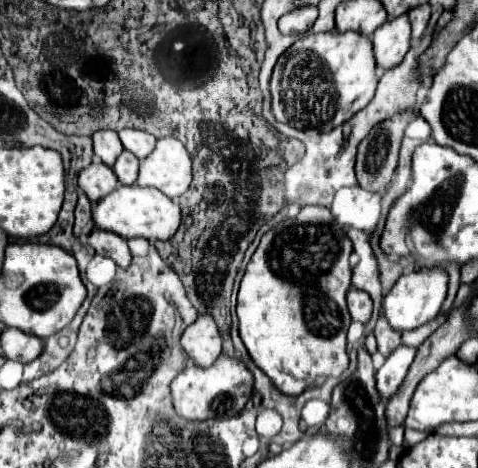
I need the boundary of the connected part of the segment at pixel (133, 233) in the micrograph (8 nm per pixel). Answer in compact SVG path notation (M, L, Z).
M133 184L133 186L119 186L115 192L99 200L93 206L93 220L103 230L115 232L125 240L145 238L149 242L155 242L155 240L169 240L177 232L181 224L181 208L159 190L141 188Z

